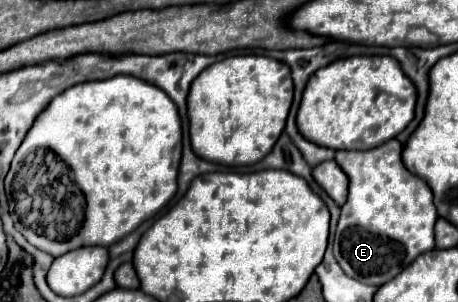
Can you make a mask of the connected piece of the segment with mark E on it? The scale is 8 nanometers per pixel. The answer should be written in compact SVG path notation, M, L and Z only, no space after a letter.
M389 140L371 150L339 150L337 164L349 176L349 198L341 208L333 254L347 276L383 286L407 268L419 254L433 250L437 210L429 186L403 166L403 146Z

